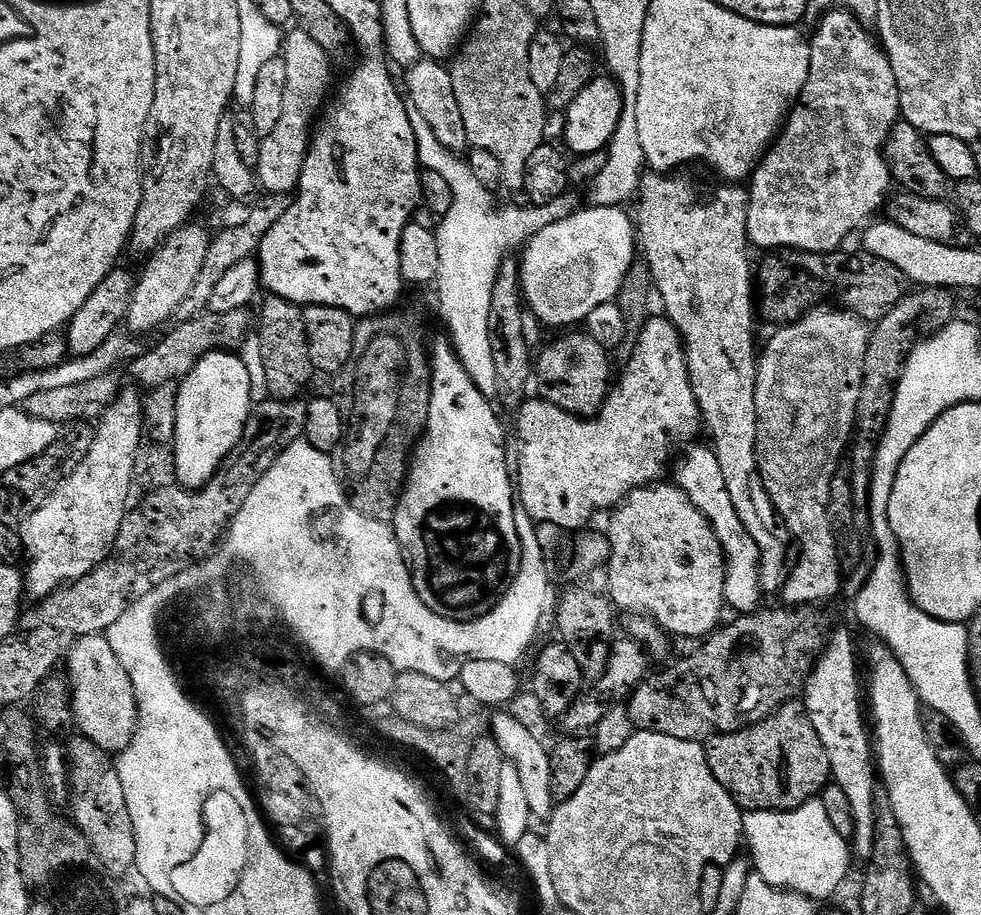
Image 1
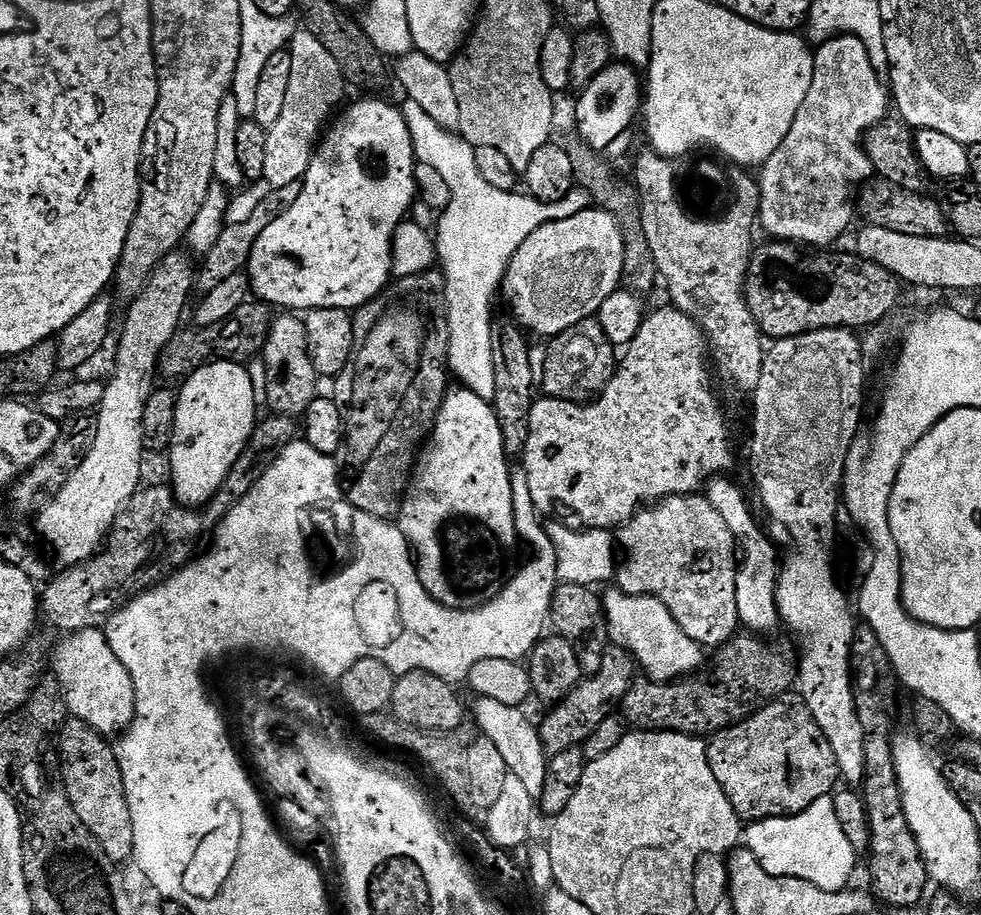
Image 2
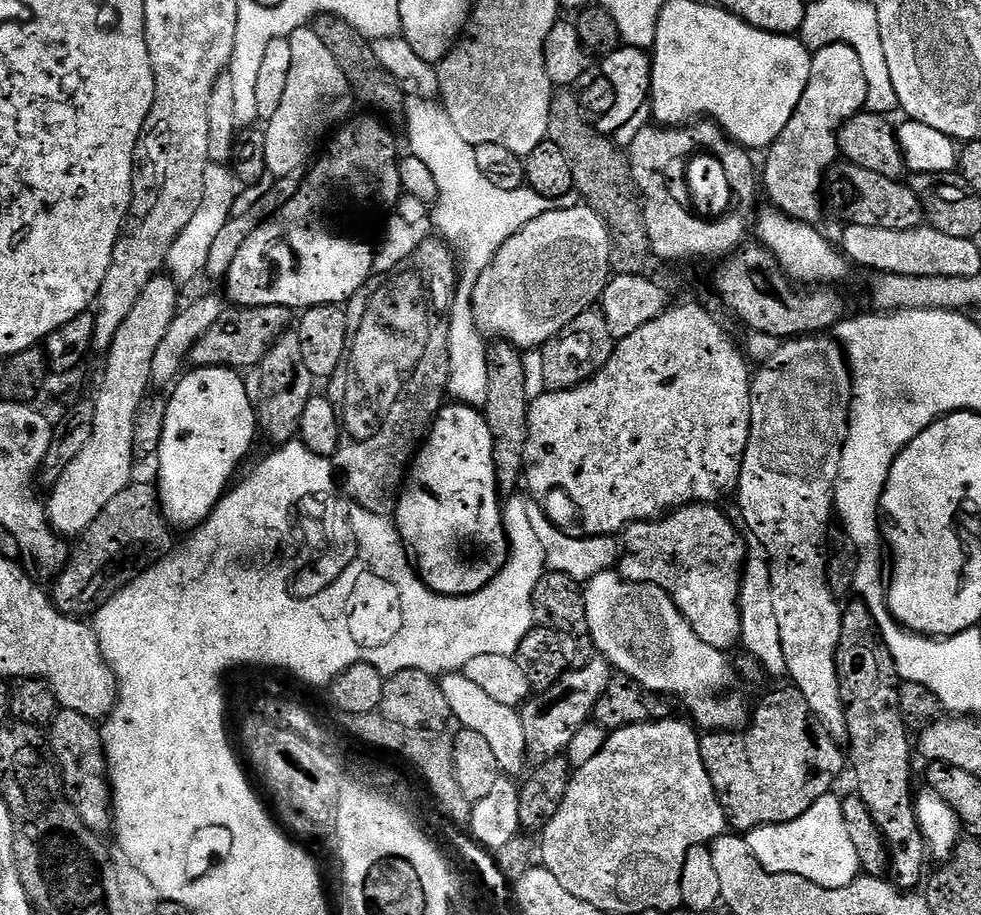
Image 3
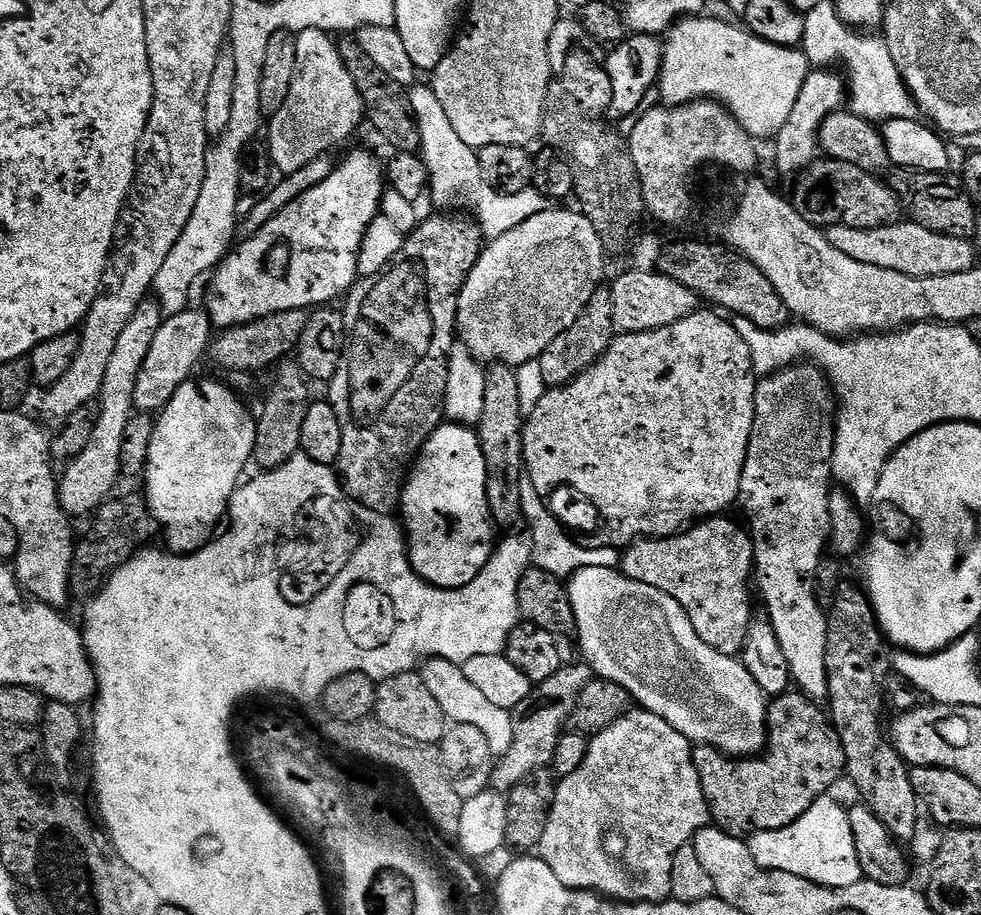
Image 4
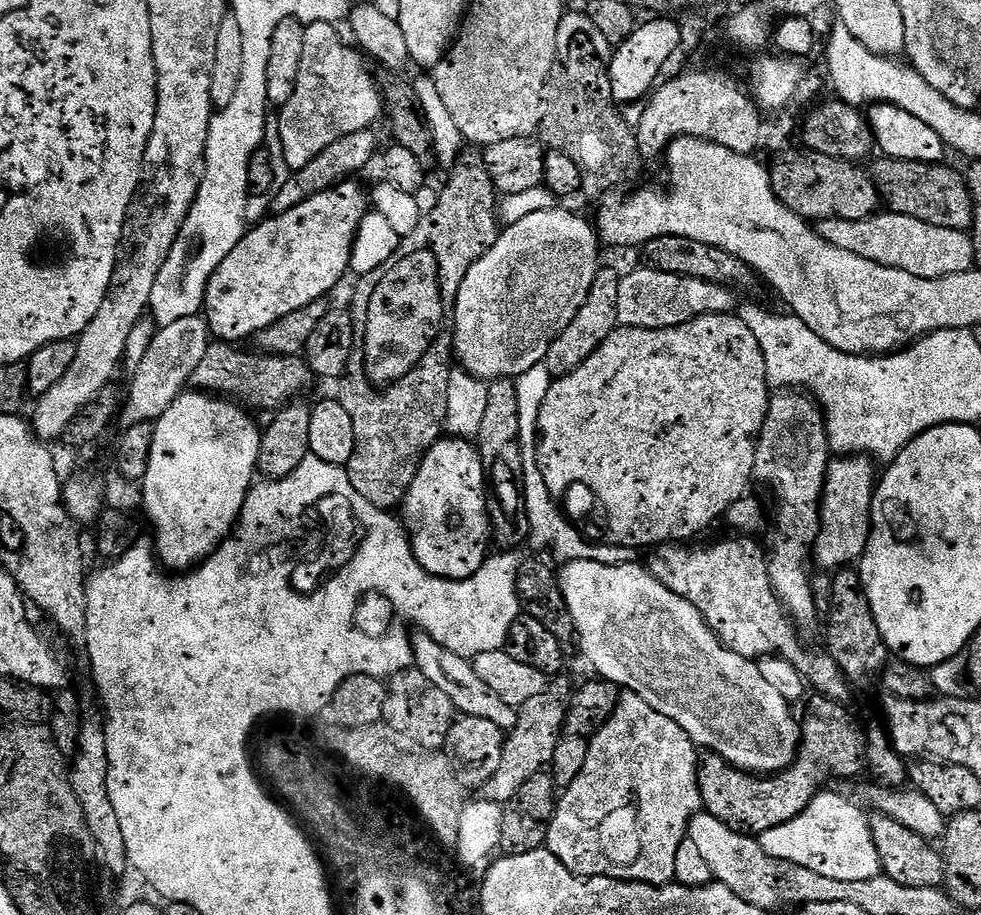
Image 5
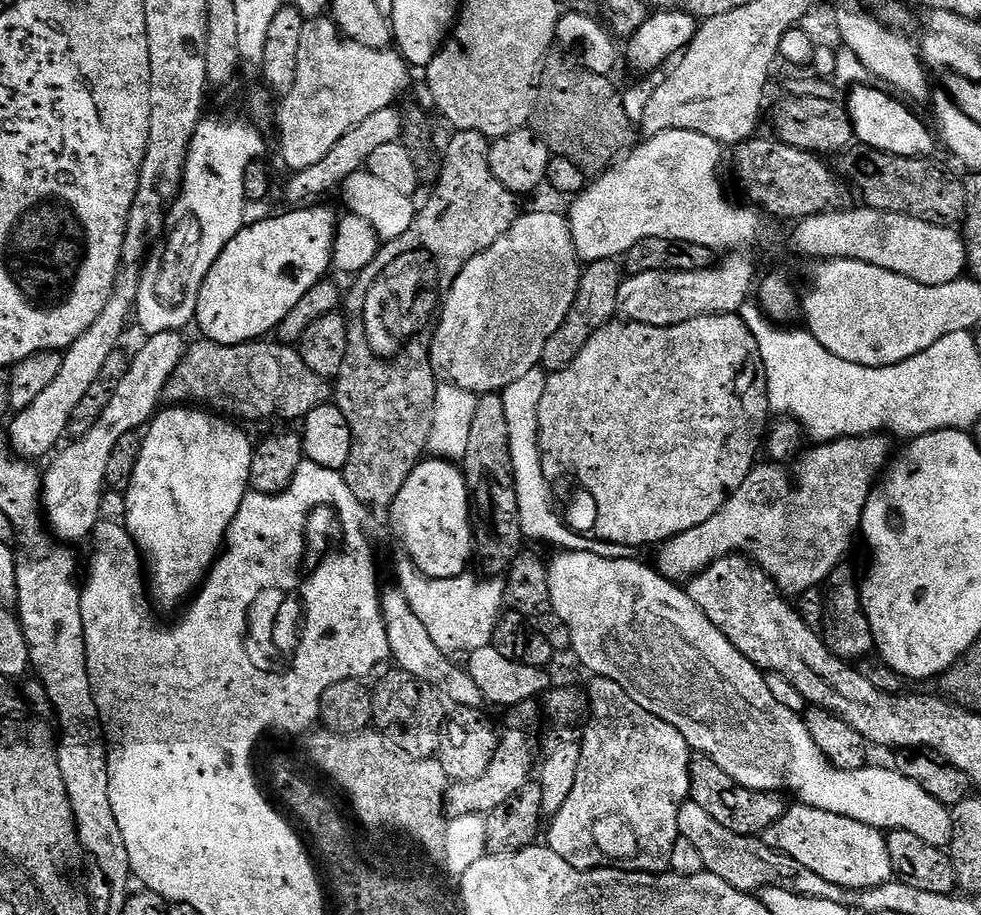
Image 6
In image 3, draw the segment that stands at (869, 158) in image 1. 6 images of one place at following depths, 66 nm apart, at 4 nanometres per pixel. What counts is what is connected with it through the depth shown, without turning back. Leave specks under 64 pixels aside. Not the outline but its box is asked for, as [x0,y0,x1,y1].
[762,44,867,224]

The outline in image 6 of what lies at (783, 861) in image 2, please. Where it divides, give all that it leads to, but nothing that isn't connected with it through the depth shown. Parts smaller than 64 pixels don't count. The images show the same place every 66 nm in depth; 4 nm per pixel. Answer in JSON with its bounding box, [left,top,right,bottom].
[766,807,893,890]

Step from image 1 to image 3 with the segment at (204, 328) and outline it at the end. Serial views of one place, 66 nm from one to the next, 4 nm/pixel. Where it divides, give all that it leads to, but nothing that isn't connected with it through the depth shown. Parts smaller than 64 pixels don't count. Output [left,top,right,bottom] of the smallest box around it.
[190,306,293,369]

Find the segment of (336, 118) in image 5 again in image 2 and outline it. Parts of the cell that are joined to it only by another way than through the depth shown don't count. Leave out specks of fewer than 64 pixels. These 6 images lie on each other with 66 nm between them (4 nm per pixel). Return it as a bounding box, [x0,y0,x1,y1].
[263,30,346,189]

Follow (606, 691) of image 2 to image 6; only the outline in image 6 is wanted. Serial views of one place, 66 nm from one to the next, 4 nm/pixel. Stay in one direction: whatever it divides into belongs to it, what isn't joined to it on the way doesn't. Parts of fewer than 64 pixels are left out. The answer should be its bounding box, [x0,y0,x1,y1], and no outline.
[444,728,534,817]

